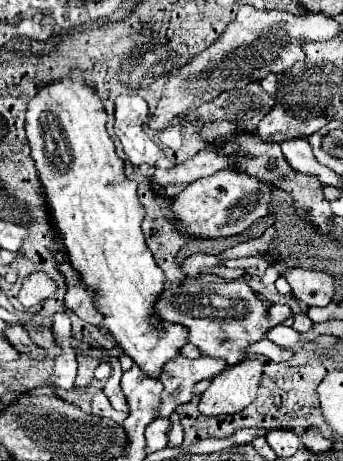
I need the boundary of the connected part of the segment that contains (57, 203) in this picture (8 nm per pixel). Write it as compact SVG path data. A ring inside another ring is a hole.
M72 71L68 77L64 77L64 79L56 81L56 83L52 83L52 85L42 87L42 89L36 93L36 97L28 103L28 111L26 111L26 135L28 135L30 149L32 149L32 159L36 161L38 177L40 177L40 181L42 181L42 185L44 185L44 191L46 191L48 207L52 209L54 225L56 225L56 229L60 231L62 241L64 241L64 245L66 245L68 261L70 261L70 265L80 273L80 277L82 277L82 281L86 283L86 287L94 293L94 305L96 305L96 309L104 315L102 325L110 331L110 335L114 337L114 341L118 343L118 347L122 347L124 353L126 353L128 357L132 357L132 361L134 361L138 367L142 367L142 373L144 373L146 377L158 379L158 377L162 375L162 371L164 371L164 365L166 365L170 359L178 357L178 355L180 355L180 349L188 343L188 329L186 329L184 325L178 325L178 323L168 323L168 321L160 319L160 317L154 313L154 311L156 311L156 303L158 303L158 299L160 299L162 293L164 293L164 281L166 281L166 277L164 277L164 271L156 265L156 261L154 261L154 257L152 257L152 253L150 253L150 249L148 249L148 245L146 245L146 241L144 241L144 233L142 233L142 229L140 229L140 223L142 223L142 219L144 219L144 207L142 207L142 203L140 203L138 197L136 197L136 187L138 187L138 183L126 179L126 175L124 175L124 161L116 155L114 141L110 139L110 135L108 135L108 131L106 131L106 119L108 119L108 117L106 117L106 111L104 111L104 107L102 107L102 103L100 103L100 99L98 99L96 91L84 83L84 79L80 77L78 71Z

